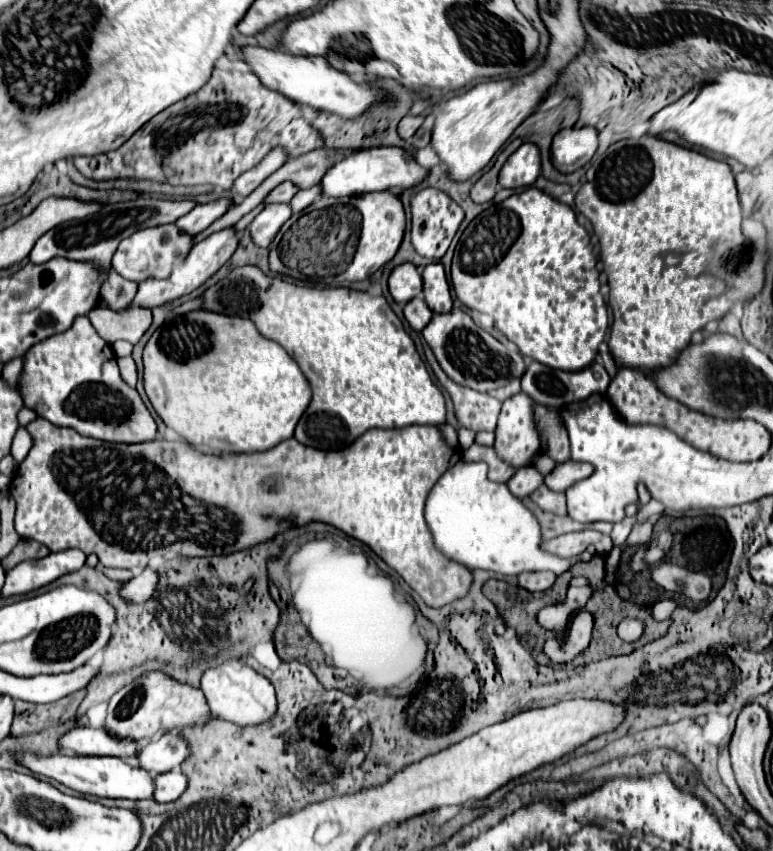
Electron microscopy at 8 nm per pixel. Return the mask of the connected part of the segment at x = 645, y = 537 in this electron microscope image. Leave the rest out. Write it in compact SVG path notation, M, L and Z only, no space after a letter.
M648 521L644 523L636 523L632 533L628 535L626 543L622 547L632 547L632 545L644 545L648 547L652 543L652 525Z

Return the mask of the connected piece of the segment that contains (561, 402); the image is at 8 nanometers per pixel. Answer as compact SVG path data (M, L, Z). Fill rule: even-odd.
M534 361L522 377L522 391L526 395L530 395L538 405L560 409L568 403L588 399L592 393L606 393L608 383L610 383L610 377L608 377L604 365L598 361L594 361L592 365L588 365L582 371L560 371L560 369L552 369L552 367L546 367L546 365Z

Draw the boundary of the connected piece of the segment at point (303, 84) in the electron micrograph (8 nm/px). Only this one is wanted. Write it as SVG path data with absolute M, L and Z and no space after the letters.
M246 45L240 49L242 59L252 67L254 75L260 79L260 83L276 93L282 93L284 97L298 101L302 105L320 109L320 111L330 111L336 113L344 119L354 119L362 115L370 105L378 103L384 99L384 95L378 89L364 87L332 65L324 57L300 57L300 55L290 55L278 49L264 49L264 47L254 47Z

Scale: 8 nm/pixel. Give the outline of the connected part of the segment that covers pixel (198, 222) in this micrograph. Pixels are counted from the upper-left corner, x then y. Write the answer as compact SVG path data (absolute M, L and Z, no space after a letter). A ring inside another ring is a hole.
M216 199L212 203L204 203L204 205L196 205L188 215L180 217L176 221L176 225L190 235L198 235L204 229L208 229L216 219L220 219L230 207L234 205L232 199Z

